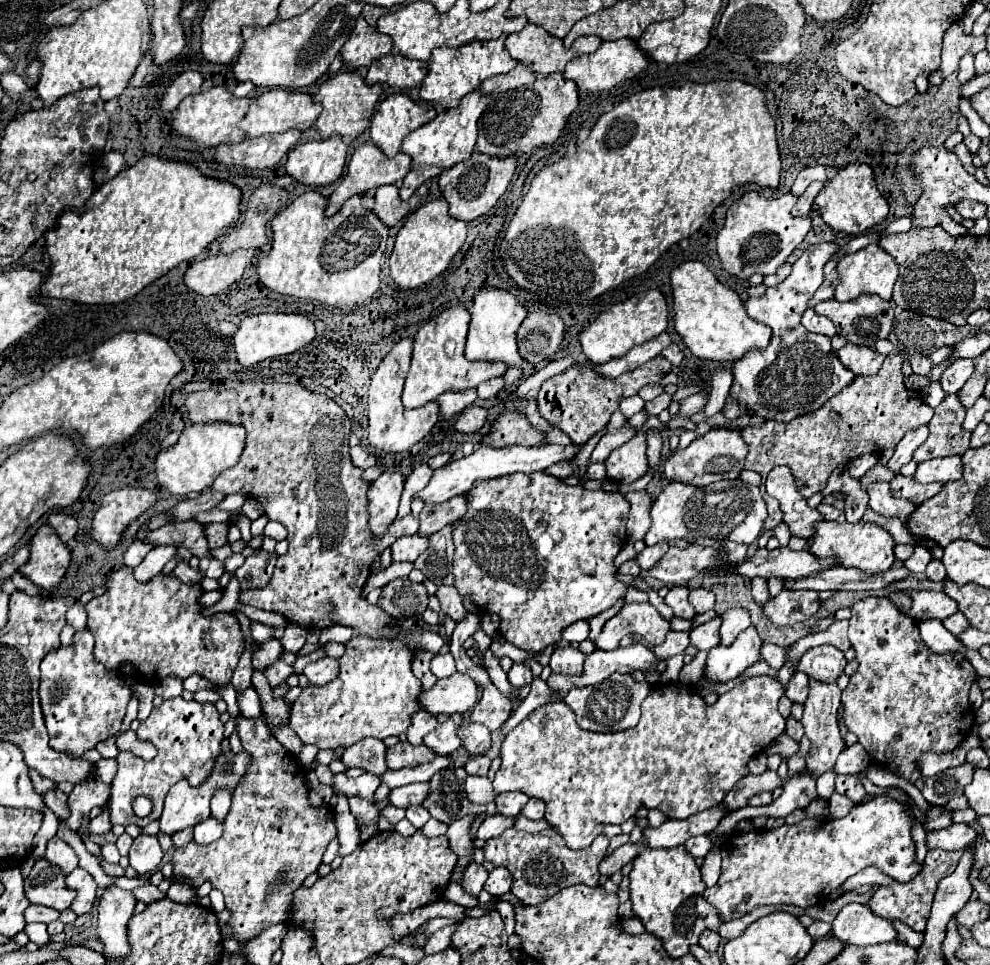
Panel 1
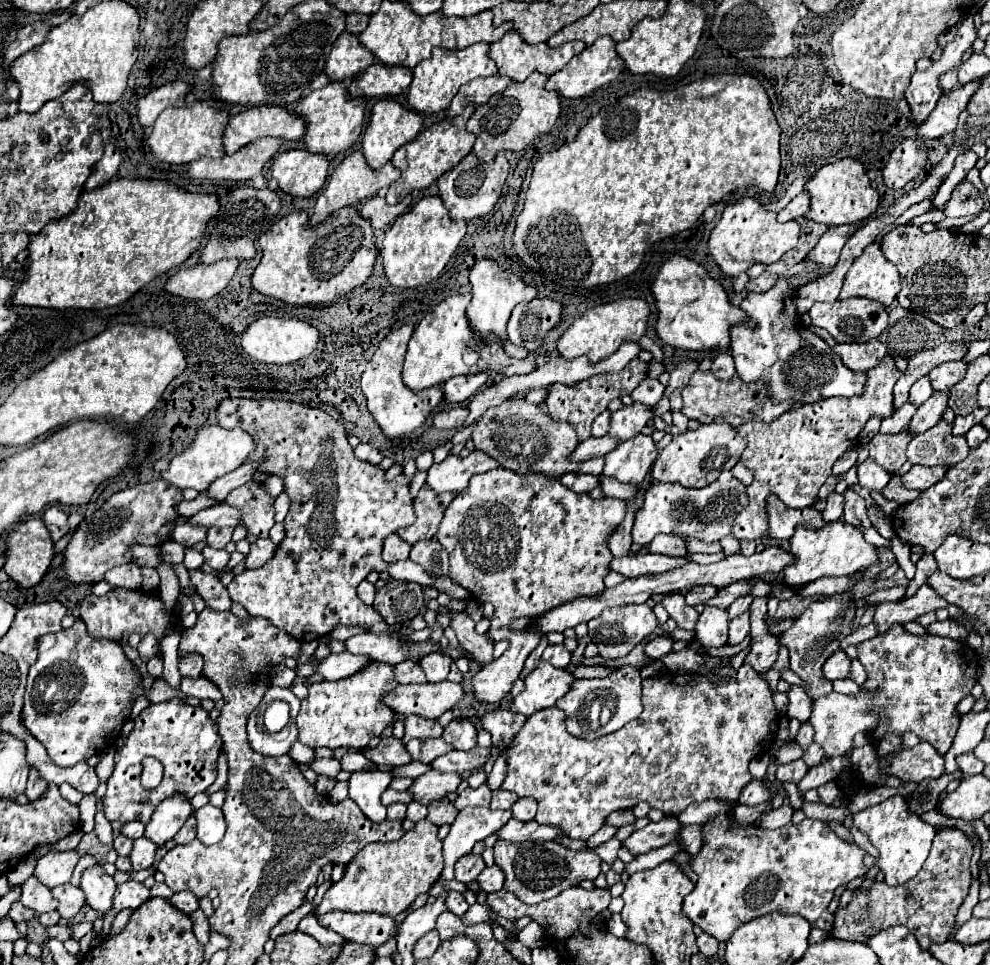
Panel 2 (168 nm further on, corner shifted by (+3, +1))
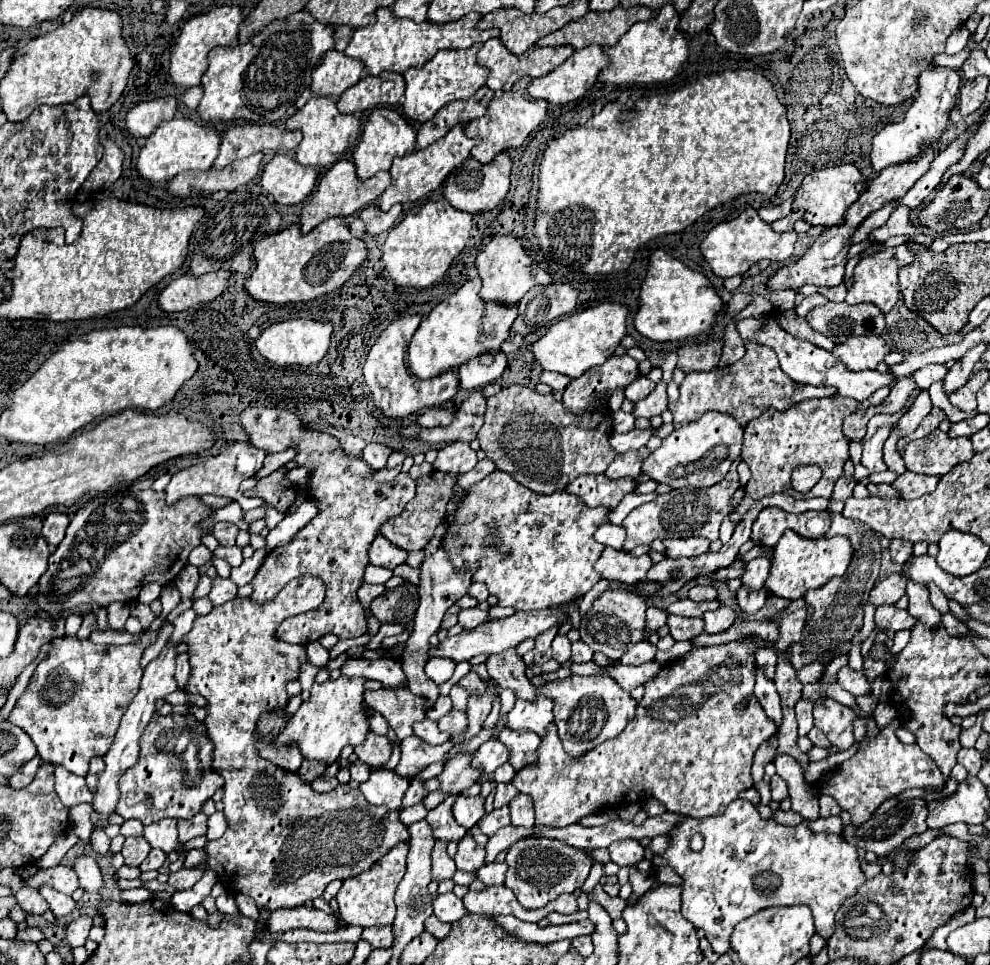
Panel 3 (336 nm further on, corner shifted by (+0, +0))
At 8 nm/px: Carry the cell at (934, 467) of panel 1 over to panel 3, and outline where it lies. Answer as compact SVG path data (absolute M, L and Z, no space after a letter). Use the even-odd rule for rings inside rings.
M907 470L893 482L893 488L897 488L901 498L913 500L913 498L921 498L933 492L937 482L939 482L939 476L925 476L925 474L915 474Z

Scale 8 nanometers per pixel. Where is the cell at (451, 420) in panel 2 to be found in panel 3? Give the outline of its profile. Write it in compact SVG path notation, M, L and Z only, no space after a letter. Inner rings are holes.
M429 408L423 414L417 416L417 424L423 428L435 428L435 426L447 426L453 420L453 412L445 408Z

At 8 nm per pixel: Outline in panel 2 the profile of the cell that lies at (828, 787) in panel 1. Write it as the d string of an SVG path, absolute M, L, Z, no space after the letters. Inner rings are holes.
M828 781L828 783L824 783L824 785L818 787L818 795L820 795L822 803L830 805L840 795L840 789L838 789L838 785L834 781Z

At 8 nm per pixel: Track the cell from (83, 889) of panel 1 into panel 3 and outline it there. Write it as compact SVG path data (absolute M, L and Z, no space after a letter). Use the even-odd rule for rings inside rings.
M41 886L39 892L49 902L49 908L55 916L67 916L75 908L75 900L71 896L65 896L65 894L49 888L49 886Z

